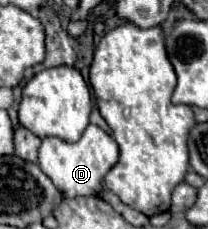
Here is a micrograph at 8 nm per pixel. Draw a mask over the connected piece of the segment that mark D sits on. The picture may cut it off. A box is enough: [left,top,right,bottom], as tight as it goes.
[39,125,119,197]

